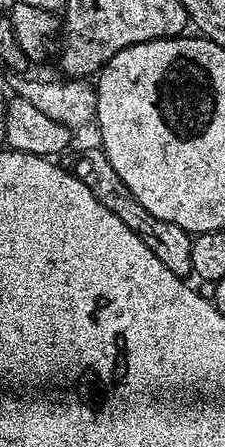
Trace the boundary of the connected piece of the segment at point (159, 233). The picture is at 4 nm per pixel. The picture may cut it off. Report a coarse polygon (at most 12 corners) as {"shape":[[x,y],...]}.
{"shape":[[101,147],[72,172],[144,247],[183,279],[193,274],[191,234],[152,216]]}

